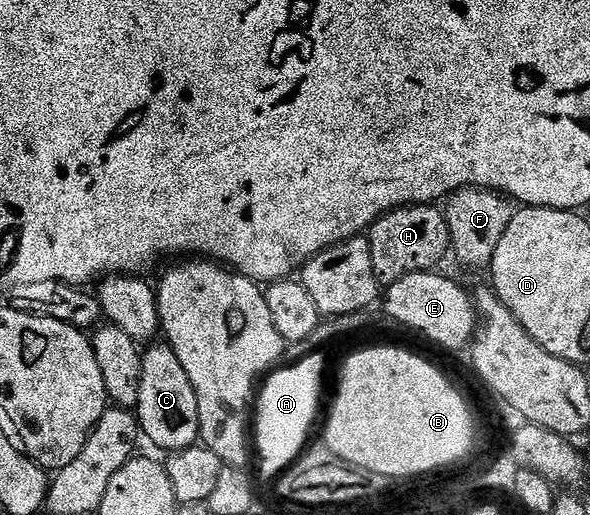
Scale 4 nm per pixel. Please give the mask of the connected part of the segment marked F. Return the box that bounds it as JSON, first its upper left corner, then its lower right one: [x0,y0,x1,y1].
[445,189,517,270]

